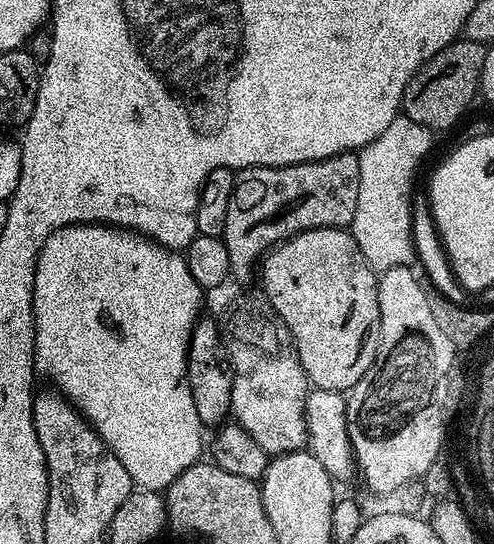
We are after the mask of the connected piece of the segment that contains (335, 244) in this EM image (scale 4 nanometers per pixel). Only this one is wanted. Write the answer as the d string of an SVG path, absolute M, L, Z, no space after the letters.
M338 226L303 230L268 250L262 259L261 270L262 266L262 293L289 328L299 362L307 373L308 383L314 389L351 391L357 380L365 376L373 364L375 353L379 351L379 279L376 271L365 260L355 235Z

